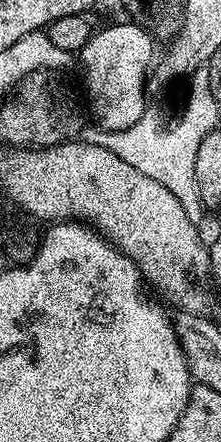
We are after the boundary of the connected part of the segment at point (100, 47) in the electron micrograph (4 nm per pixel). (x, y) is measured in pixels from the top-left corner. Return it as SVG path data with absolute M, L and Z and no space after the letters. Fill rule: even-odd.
M132 21L113 23L110 27L94 30L93 36L79 52L81 71L85 74L85 91L89 94L87 111L102 132L130 129L143 117L145 102L145 74L150 74L151 63L145 60L147 32Z

